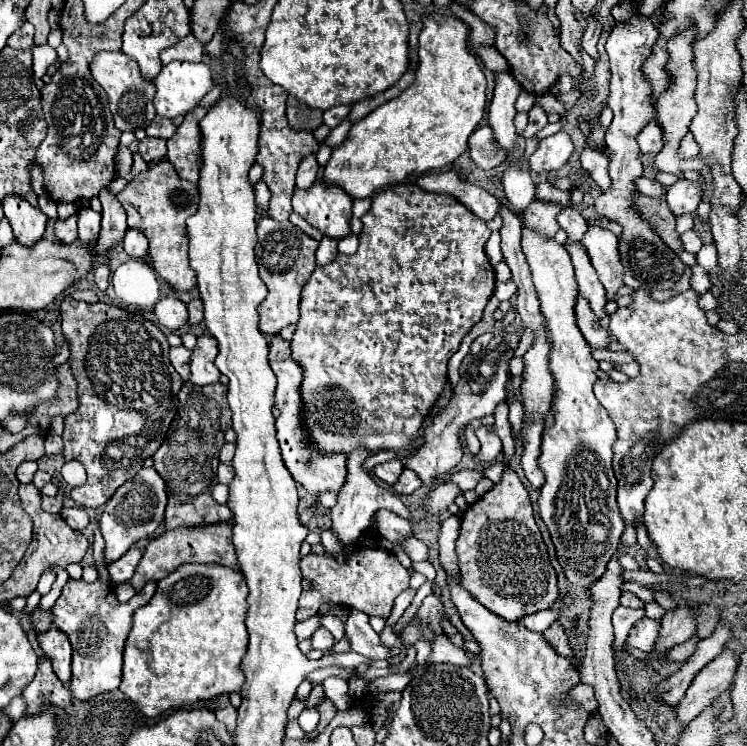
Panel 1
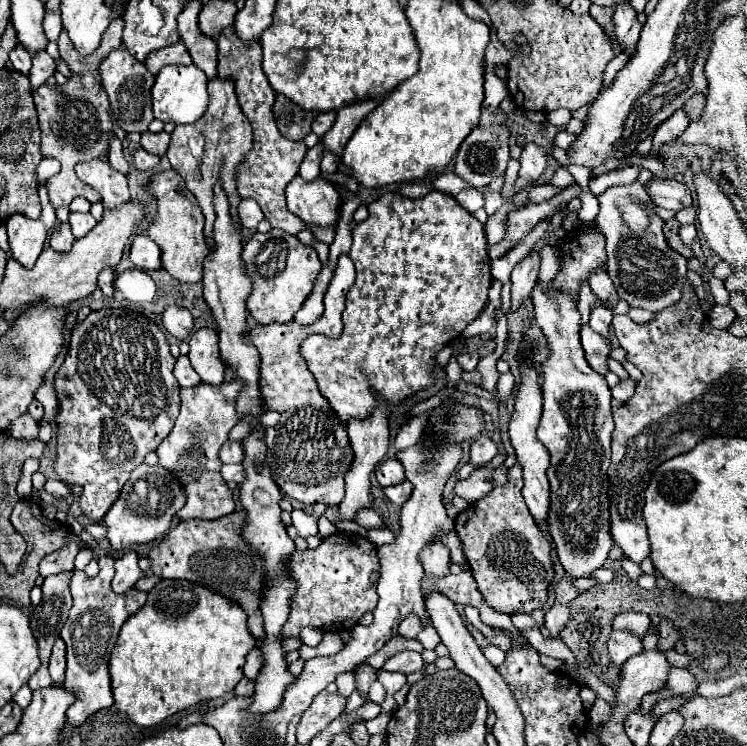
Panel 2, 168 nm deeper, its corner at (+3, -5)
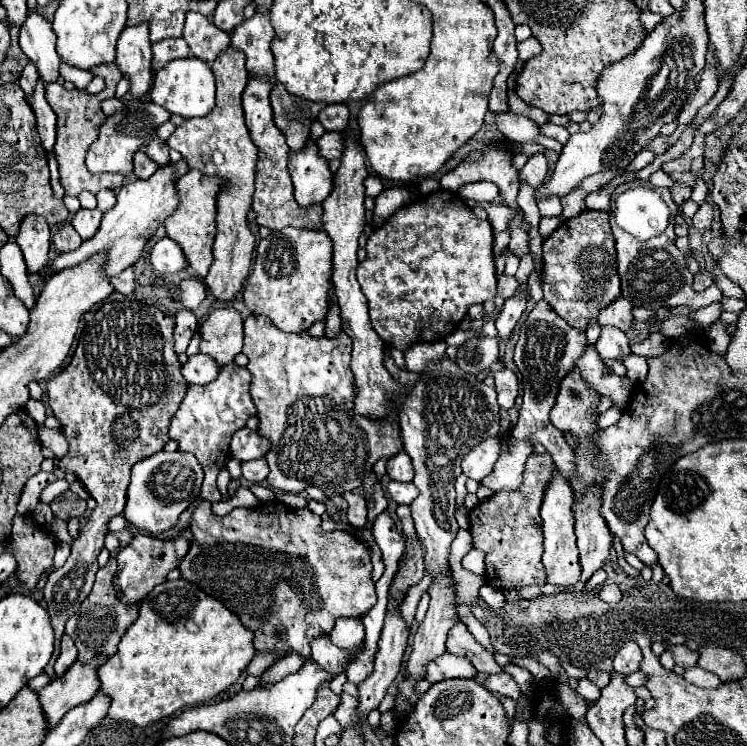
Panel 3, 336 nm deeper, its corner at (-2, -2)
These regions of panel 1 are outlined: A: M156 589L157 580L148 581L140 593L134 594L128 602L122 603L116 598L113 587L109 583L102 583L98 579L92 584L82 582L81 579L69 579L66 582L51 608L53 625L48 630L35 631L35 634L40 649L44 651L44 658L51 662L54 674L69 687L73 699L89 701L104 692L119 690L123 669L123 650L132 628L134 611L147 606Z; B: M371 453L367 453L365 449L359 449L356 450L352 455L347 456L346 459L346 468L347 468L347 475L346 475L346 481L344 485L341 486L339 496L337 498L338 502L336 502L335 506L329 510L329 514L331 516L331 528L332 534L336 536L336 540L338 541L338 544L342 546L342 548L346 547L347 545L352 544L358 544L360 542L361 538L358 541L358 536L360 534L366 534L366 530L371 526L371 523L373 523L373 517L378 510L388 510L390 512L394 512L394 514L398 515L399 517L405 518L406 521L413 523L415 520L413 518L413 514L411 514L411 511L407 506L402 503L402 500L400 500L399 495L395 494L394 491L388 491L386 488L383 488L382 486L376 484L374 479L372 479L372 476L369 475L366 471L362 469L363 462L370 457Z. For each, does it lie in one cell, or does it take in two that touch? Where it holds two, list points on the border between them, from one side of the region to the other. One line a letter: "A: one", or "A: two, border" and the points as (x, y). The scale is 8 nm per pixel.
A: two, border (53, 625), (59, 627), (67, 635), (70, 642), (72, 650), (71, 677), (68, 685)
B: one

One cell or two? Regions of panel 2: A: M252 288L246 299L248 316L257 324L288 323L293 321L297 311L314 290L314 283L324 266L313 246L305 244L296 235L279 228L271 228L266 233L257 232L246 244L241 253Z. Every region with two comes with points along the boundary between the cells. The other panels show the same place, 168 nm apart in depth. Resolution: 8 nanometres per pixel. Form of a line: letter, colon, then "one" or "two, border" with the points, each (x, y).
A: one

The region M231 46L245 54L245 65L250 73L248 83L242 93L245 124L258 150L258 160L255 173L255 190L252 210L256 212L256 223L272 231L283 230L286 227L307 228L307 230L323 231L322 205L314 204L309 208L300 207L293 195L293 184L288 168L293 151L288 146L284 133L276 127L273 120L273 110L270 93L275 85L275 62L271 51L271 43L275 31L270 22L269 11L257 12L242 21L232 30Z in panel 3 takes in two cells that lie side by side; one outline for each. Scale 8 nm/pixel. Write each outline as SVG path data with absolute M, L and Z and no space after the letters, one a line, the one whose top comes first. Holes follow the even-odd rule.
M269 11L257 12L232 30L231 46L245 54L248 72L256 77L266 76L275 83L275 62L271 43L275 31Z
M249 75L248 83L242 93L245 124L258 150L258 160L255 173L255 190L252 210L256 212L256 223L272 231L283 230L286 227L307 228L307 230L323 231L322 205L314 204L309 208L300 207L293 195L293 184L288 168L293 151L288 146L284 133L276 127L273 120L273 110L270 93L275 83L269 78Z

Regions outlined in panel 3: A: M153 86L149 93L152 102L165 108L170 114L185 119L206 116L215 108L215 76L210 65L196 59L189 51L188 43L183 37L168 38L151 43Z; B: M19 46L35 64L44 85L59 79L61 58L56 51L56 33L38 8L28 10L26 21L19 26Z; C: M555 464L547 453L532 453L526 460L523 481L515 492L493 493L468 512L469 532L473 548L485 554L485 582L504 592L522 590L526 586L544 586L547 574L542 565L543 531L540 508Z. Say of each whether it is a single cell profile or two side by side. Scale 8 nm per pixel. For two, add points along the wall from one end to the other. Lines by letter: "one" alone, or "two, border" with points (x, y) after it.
A: two, border (191, 56), (171, 59), (154, 72)
B: one
C: one

